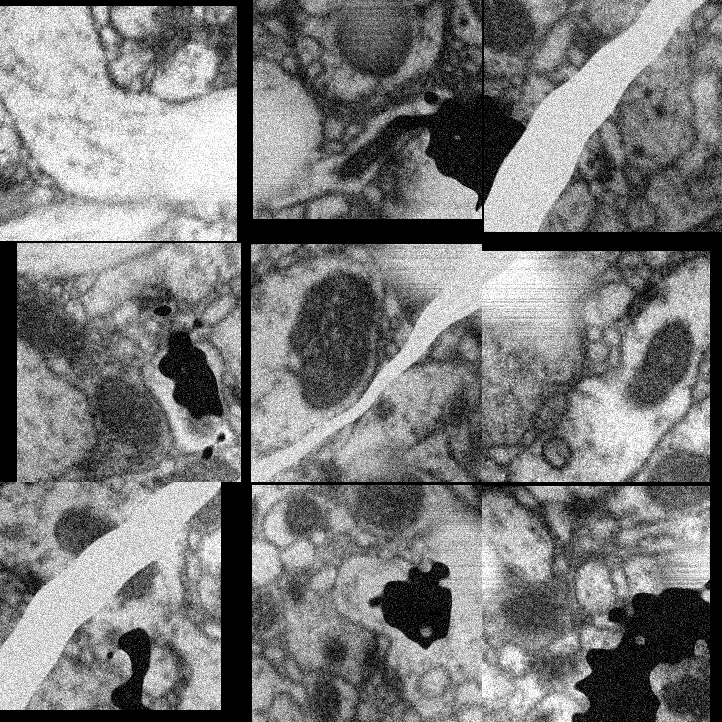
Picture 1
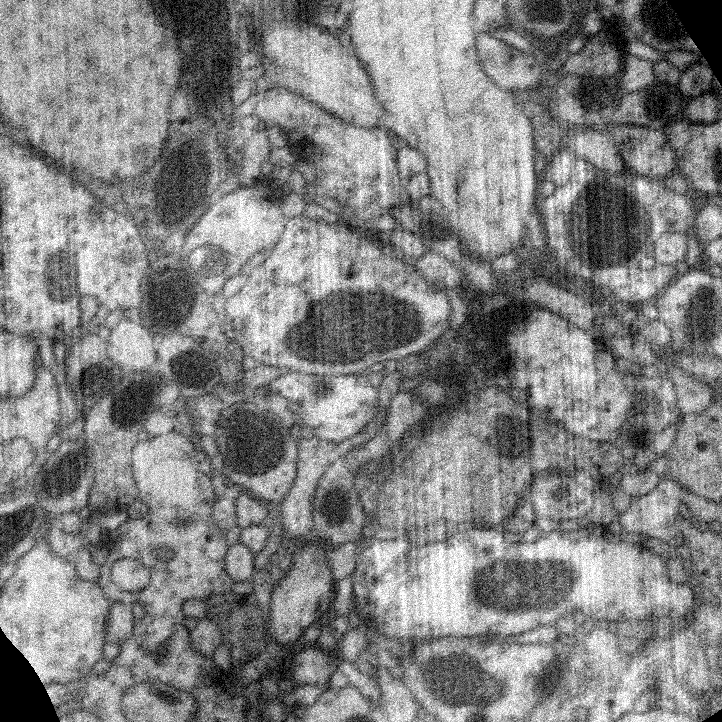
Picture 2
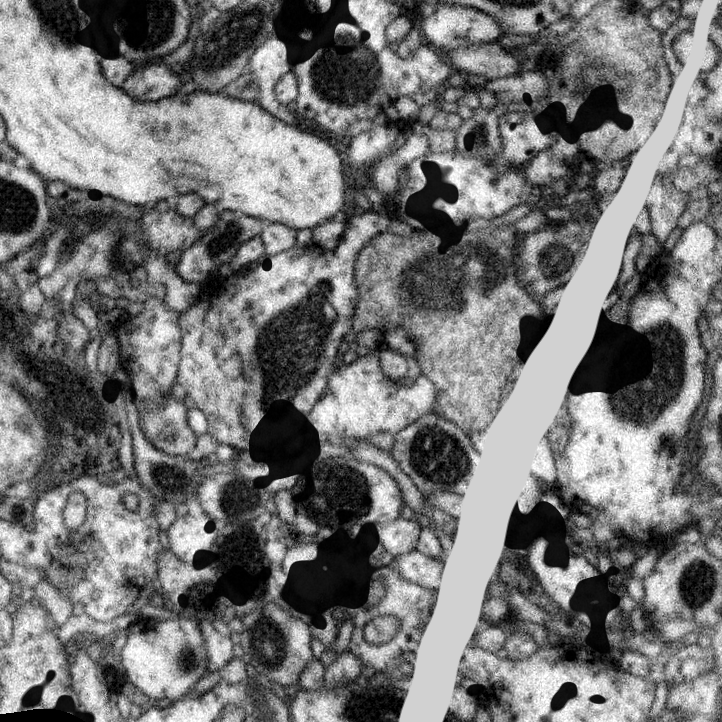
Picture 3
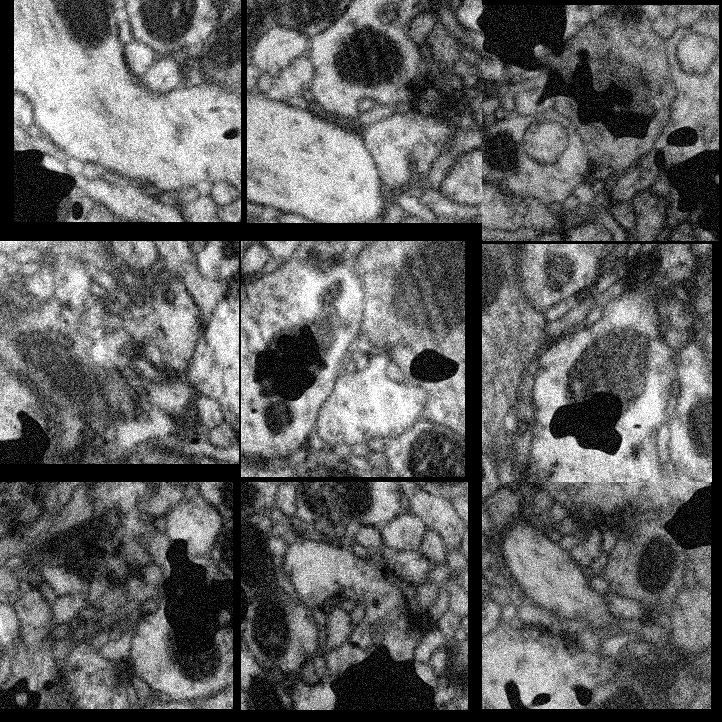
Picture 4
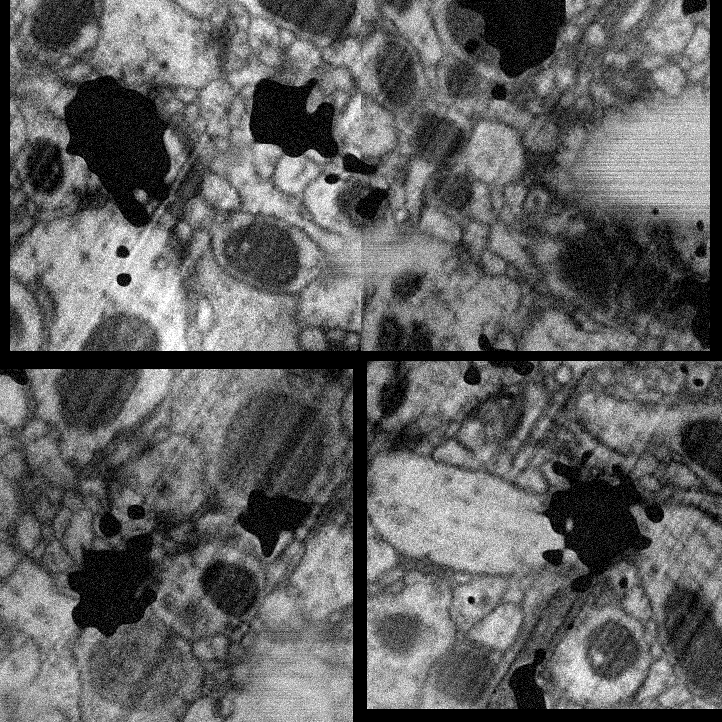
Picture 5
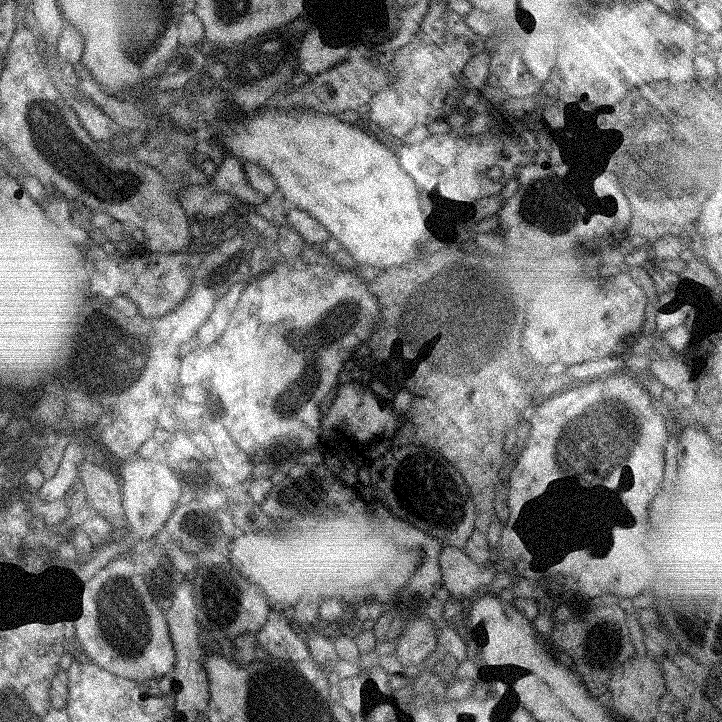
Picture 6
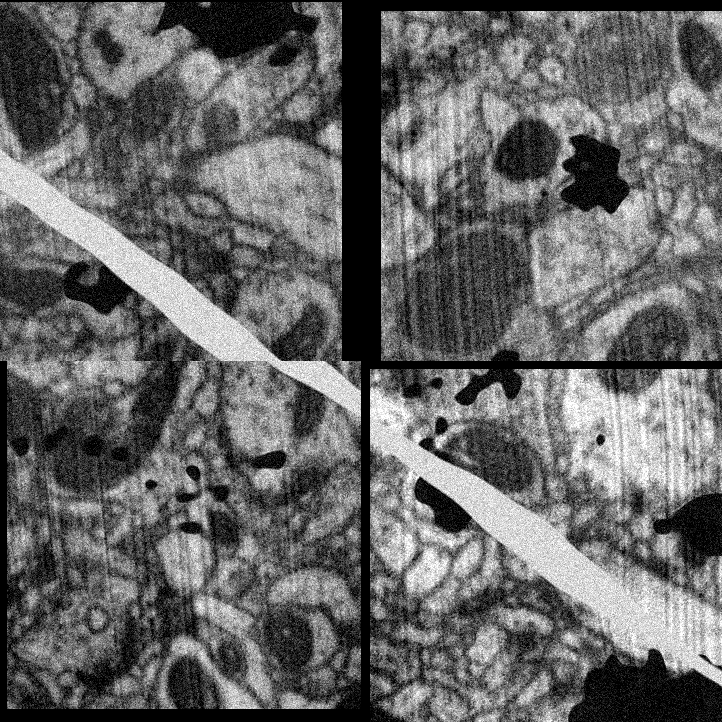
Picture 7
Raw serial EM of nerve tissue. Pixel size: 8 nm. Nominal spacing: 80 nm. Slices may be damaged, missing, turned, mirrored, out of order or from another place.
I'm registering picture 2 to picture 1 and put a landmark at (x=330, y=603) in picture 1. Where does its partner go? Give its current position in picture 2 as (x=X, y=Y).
(x=140, y=441)

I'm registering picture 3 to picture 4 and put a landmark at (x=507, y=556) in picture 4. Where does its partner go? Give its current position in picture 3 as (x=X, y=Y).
(x=541, y=578)

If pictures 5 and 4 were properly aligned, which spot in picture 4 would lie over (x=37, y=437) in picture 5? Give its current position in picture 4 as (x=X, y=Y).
(x=672, y=331)

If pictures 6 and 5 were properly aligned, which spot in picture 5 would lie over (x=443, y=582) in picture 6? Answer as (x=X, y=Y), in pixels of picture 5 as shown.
(x=218, y=171)

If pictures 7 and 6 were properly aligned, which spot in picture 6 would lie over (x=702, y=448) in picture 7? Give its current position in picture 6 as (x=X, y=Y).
(x=619, y=564)

